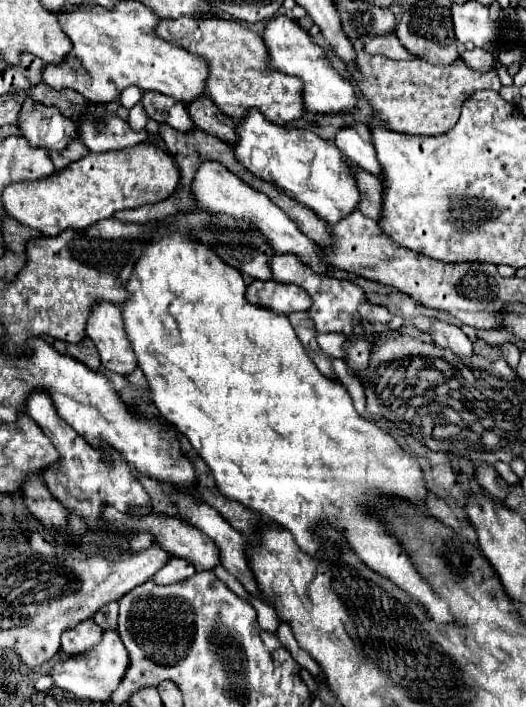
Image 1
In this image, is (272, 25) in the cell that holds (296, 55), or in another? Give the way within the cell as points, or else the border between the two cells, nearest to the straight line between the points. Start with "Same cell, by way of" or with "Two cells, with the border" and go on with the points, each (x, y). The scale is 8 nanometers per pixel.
Same cell, by way of (276, 53)

